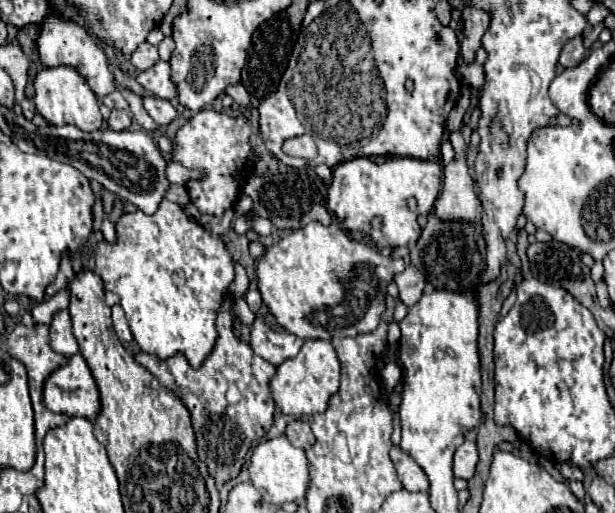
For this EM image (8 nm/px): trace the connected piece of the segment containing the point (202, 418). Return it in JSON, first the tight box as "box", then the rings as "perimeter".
{"box":[134,295,276,487],"perimeter":[[[226,295],[222,299],[216,329],[218,339],[210,351],[210,355],[202,361],[198,369],[190,367],[182,353],[176,353],[168,359],[160,359],[138,351],[134,357],[140,365],[144,365],[152,375],[156,375],[164,387],[174,391],[184,405],[188,405],[192,413],[192,425],[196,431],[198,443],[198,457],[208,465],[212,477],[216,479],[218,487],[228,479],[240,473],[244,463],[244,455],[256,439],[262,439],[264,433],[274,423],[274,399],[270,393],[270,379],[276,373],[276,367],[256,355],[252,347],[232,333],[232,299]]]}

